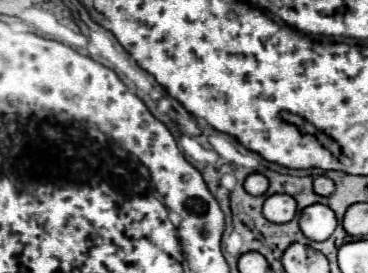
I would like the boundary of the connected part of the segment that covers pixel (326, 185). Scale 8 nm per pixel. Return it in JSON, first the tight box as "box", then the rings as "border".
{"box":[314,176,334,196],"border":[[[318,176],[314,180],[314,192],[318,192],[320,196],[330,196],[334,192],[334,182],[328,176]]]}

